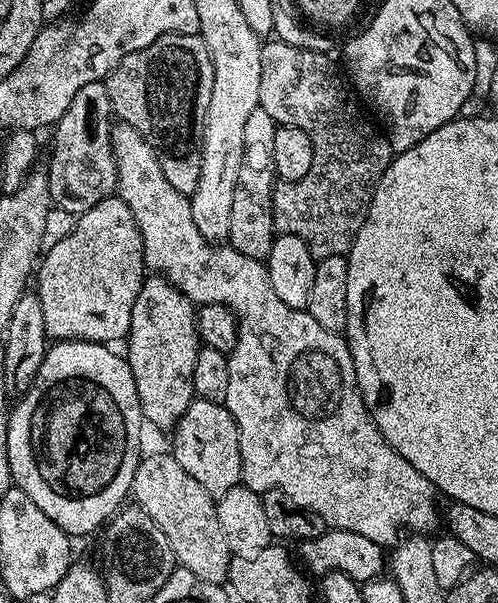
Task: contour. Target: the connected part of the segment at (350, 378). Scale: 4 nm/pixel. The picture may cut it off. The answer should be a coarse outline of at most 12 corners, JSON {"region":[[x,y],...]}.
{"region":[[135,127],[146,266],[237,314],[241,480],[382,547],[438,490],[383,439],[349,343],[208,241]]}

